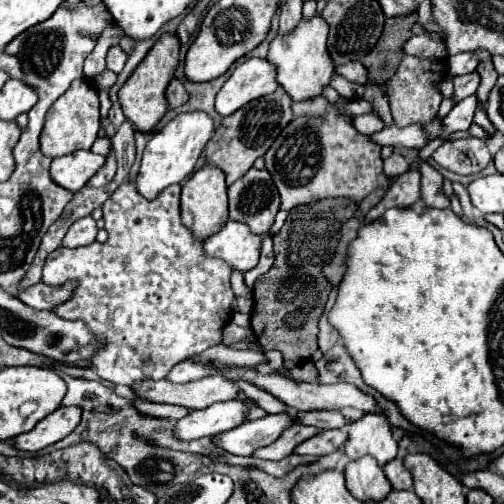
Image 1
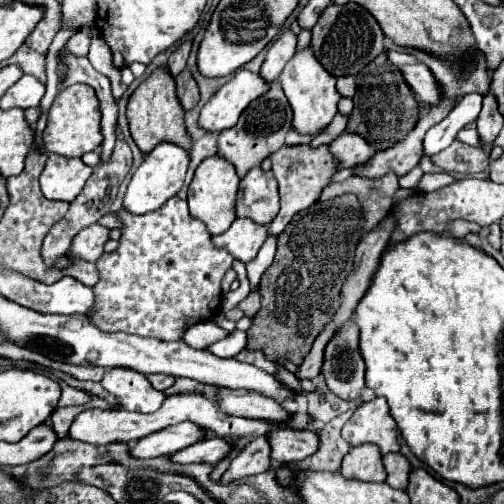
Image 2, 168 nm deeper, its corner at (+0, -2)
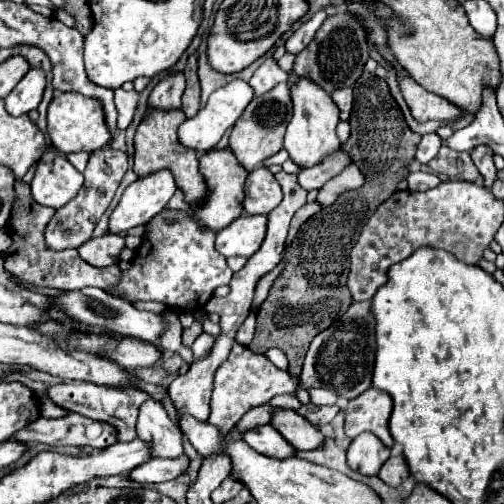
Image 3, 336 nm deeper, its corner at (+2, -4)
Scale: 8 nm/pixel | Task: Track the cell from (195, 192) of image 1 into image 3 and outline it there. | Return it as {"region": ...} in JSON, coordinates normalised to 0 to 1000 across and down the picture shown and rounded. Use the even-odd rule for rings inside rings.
{"region":[[[419,296],[403,304],[395,315],[395,339],[407,351],[411,383],[407,383],[403,403],[395,403],[395,411],[383,415],[383,427],[395,438],[403,438],[419,458],[431,462],[435,454],[446,454],[454,442],[462,442],[482,423],[478,403],[482,403],[482,363],[486,363],[490,339],[470,323],[466,308],[454,296],[438,296],[438,300]]]}

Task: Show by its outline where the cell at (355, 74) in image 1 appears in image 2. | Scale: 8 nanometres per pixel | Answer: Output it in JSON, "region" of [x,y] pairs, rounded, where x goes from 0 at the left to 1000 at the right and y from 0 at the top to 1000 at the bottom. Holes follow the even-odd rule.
{"region":[[[673,153],[669,181],[677,192],[700,192],[704,188],[704,157],[700,153]]]}

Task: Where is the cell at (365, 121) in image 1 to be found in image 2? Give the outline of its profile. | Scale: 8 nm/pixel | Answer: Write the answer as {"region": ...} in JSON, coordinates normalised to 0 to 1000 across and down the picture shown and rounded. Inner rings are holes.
{"region":[[[577,254],[565,272],[565,286],[571,290],[613,286],[623,272],[625,270],[601,270]]]}

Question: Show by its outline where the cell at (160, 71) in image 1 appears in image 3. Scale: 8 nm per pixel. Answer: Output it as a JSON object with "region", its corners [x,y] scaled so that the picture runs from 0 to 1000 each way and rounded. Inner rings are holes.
{"region":[[[300,216],[288,224],[284,240],[272,252],[268,264],[268,343],[272,347],[296,347],[304,339],[315,335],[335,335],[351,359],[351,371],[367,379],[367,395],[379,411],[391,411],[395,399],[407,391],[407,359],[395,343],[395,319],[391,319],[391,304],[367,288],[359,288],[351,256],[355,248],[367,240],[367,224],[359,216]]]}

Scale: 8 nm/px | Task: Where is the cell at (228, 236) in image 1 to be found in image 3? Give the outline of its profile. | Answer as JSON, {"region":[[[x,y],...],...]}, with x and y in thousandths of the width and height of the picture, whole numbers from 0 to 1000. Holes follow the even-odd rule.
{"region":[[[478,427],[454,450],[431,462],[427,494],[446,510],[498,510],[514,498],[526,474],[526,446],[530,431],[522,427]]]}

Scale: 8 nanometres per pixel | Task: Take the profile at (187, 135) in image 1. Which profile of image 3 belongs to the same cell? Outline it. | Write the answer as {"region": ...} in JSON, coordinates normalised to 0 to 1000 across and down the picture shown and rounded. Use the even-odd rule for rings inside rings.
{"region":[[[335,335],[276,351],[248,375],[236,407],[220,423],[216,462],[240,466],[248,454],[296,442],[296,435],[327,415],[331,399],[343,391],[347,379],[351,367]]]}

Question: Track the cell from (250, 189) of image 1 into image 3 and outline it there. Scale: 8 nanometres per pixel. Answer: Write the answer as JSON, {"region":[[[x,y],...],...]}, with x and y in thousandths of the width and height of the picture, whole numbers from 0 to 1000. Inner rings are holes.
{"region":[[[510,331],[490,347],[482,415],[490,427],[530,427],[558,403],[558,371],[542,343]]]}

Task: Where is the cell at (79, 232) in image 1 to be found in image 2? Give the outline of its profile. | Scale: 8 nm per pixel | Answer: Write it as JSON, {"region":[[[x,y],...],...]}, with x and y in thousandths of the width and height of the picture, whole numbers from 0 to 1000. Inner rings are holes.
{"region":[[[196,442],[165,454],[141,486],[141,502],[169,514],[169,518],[192,518],[204,506],[204,490],[216,478],[216,454],[200,450]]]}

